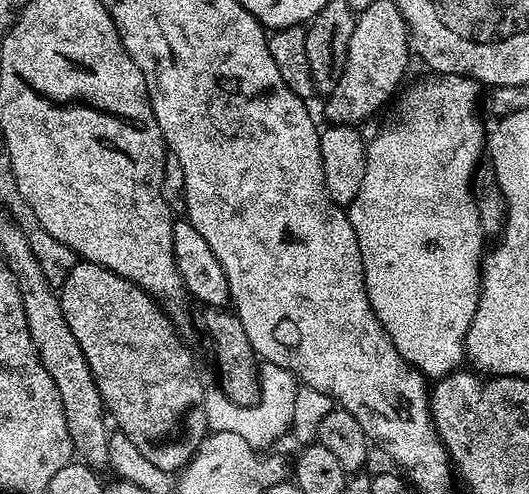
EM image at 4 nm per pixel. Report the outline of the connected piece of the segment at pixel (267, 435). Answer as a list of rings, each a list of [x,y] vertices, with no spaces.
[[[261,360],[258,365],[258,382],[261,387],[261,399],[252,407],[240,407],[239,404],[232,403],[221,388],[207,388],[204,403],[207,430],[210,433],[240,435],[255,451],[269,450],[272,447],[270,445],[283,434],[286,435],[290,430],[296,391],[300,387],[297,377],[276,363]]]

